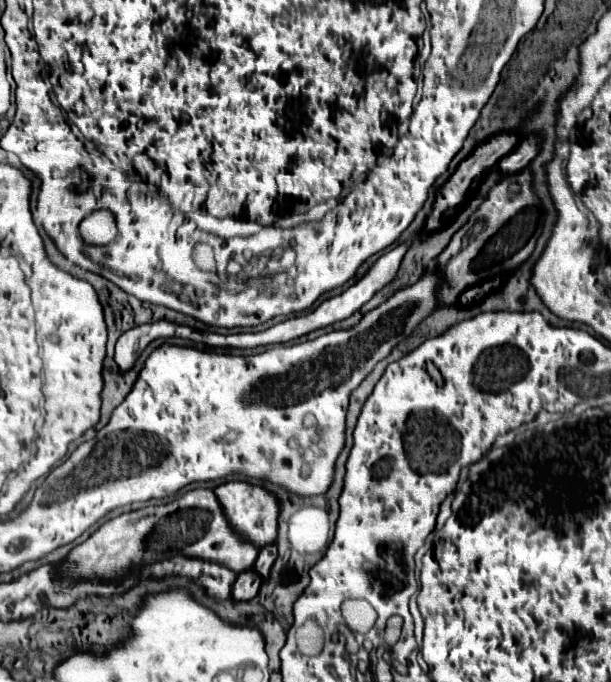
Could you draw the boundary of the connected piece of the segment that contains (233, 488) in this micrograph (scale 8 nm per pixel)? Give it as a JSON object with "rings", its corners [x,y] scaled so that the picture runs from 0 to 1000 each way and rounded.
{"rings":[[[373,705],[363,708],[350,717],[350,723],[357,726],[357,735],[367,746],[367,755],[373,758],[376,770],[403,790],[419,796],[422,802],[442,799],[452,793],[452,776],[455,776],[455,755],[458,755],[458,738],[455,732],[432,714],[426,711],[412,711],[403,705]]]}

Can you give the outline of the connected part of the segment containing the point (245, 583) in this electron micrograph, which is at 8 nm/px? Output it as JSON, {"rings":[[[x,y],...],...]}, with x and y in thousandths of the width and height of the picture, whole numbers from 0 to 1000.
{"rings":[[[409,834],[409,837],[399,837],[390,843],[386,855],[383,855],[383,864],[380,864],[380,878],[383,881],[409,881],[422,872],[422,864],[429,858],[429,846]]]}

